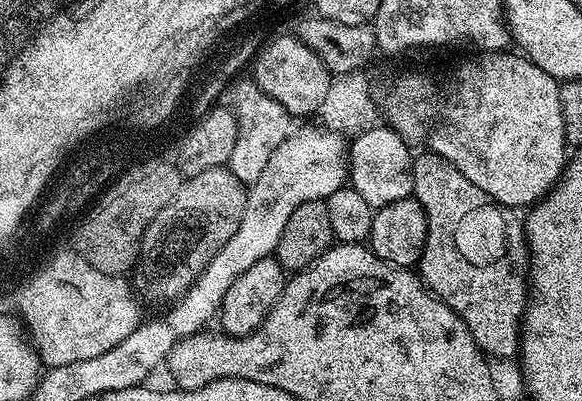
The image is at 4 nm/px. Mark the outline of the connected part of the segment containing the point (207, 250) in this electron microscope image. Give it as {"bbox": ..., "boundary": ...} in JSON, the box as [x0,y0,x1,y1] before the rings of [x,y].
{"bbox":[131,166,247,305],"boundary":[[[228,166],[216,167],[215,169],[207,169],[198,175],[188,176],[182,182],[179,193],[175,193],[175,197],[164,207],[162,211],[155,217],[155,221],[151,221],[151,225],[147,225],[147,229],[141,238],[141,253],[137,257],[137,263],[131,272],[131,286],[138,300],[146,299],[149,303],[165,303],[161,305],[169,305],[184,295],[185,290],[189,288],[193,282],[199,277],[199,273],[203,273],[203,269],[207,269],[207,261],[211,261],[211,257],[215,257],[215,253],[219,253],[219,249],[223,249],[223,245],[227,245],[227,241],[231,241],[231,237],[235,234],[235,229],[239,229],[239,221],[243,221],[243,209],[245,208],[245,197],[247,194],[246,184],[237,179],[235,173],[229,170]]]}

